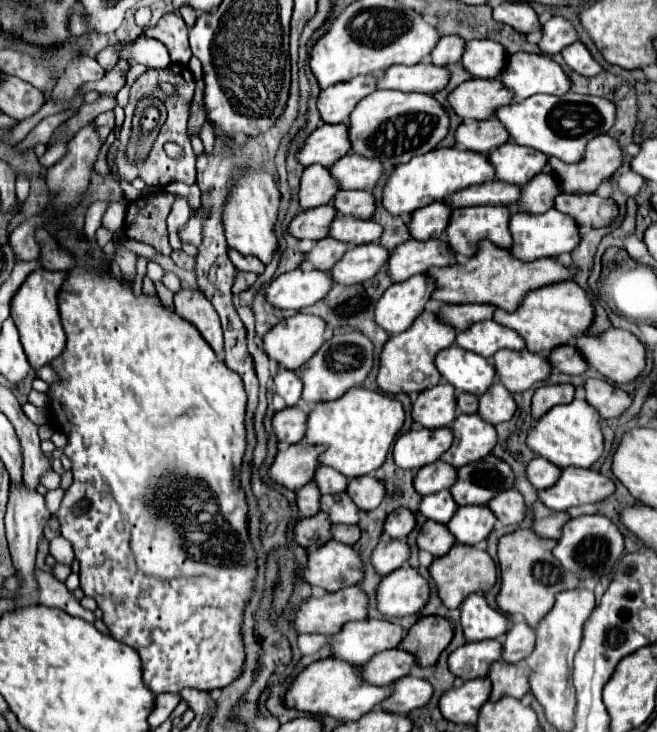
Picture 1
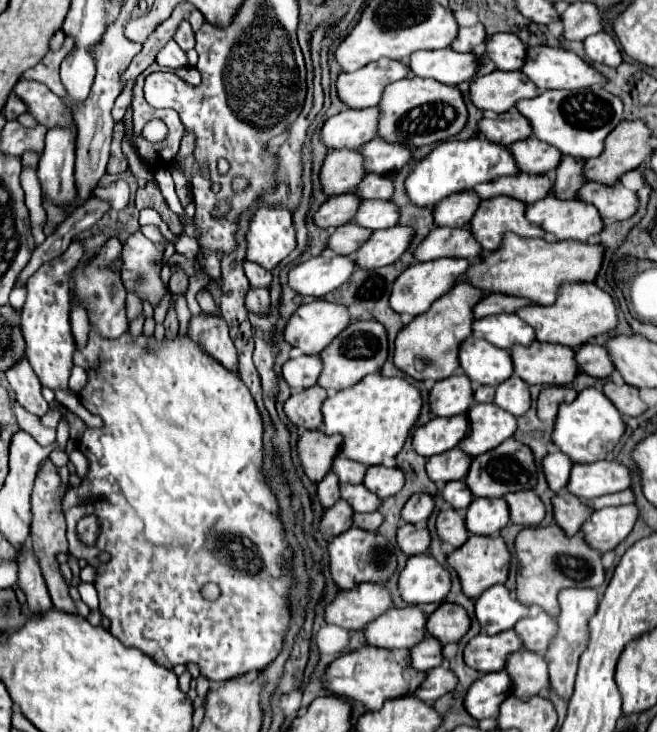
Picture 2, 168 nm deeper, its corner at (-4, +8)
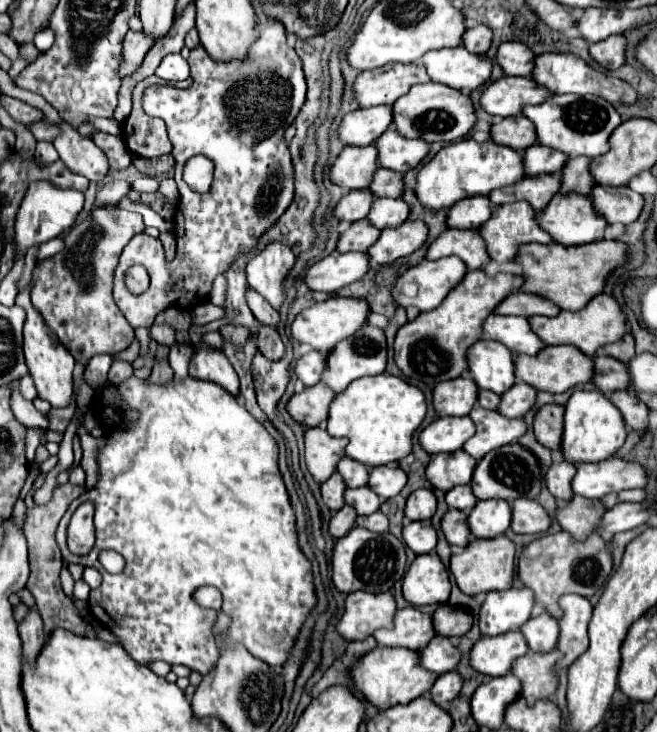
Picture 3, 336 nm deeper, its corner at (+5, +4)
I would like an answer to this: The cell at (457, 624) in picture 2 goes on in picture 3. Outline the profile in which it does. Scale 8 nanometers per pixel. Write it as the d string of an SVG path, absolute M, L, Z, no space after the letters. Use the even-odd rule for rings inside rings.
M442 605L434 613L434 629L438 635L444 637L462 637L472 627L472 615L468 615L460 607Z

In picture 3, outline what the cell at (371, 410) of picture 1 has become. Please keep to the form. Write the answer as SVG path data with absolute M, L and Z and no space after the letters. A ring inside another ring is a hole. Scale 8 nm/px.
M396 375L360 377L356 381L352 381L350 387L346 391L338 393L336 399L332 401L330 415L328 415L328 433L336 435L336 437L346 437L350 441L346 447L348 457L352 457L360 463L366 463L368 467L378 467L378 465L388 465L388 463L400 461L412 453L412 435L420 427L424 417L426 417L426 397L416 385L410 385Z

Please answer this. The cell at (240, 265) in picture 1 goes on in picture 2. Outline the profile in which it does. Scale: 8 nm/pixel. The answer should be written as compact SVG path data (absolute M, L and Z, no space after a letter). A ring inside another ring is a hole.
M245 261L245 263L243 263L243 269L245 269L245 275L247 275L247 279L249 279L249 283L251 283L253 287L267 287L267 289L269 289L271 273L265 271L265 267L257 267L257 263Z

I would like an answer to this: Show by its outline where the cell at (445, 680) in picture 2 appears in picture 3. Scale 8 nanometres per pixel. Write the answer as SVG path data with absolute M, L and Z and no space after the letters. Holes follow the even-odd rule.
M448 671L448 673L444 673L436 679L436 683L434 683L434 687L430 689L428 695L440 707L448 707L450 701L460 695L460 689L462 689L460 673L458 671Z

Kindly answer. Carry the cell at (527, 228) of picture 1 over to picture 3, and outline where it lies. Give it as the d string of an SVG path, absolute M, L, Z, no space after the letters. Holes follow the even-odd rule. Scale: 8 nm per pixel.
M556 195L544 211L536 215L540 227L560 245L586 245L600 241L608 221L592 207L588 195Z

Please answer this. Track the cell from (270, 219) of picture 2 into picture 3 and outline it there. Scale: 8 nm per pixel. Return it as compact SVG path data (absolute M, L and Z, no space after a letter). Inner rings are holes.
M270 243L246 267L250 289L258 291L274 309L284 303L284 281L294 267L294 253L282 243Z

